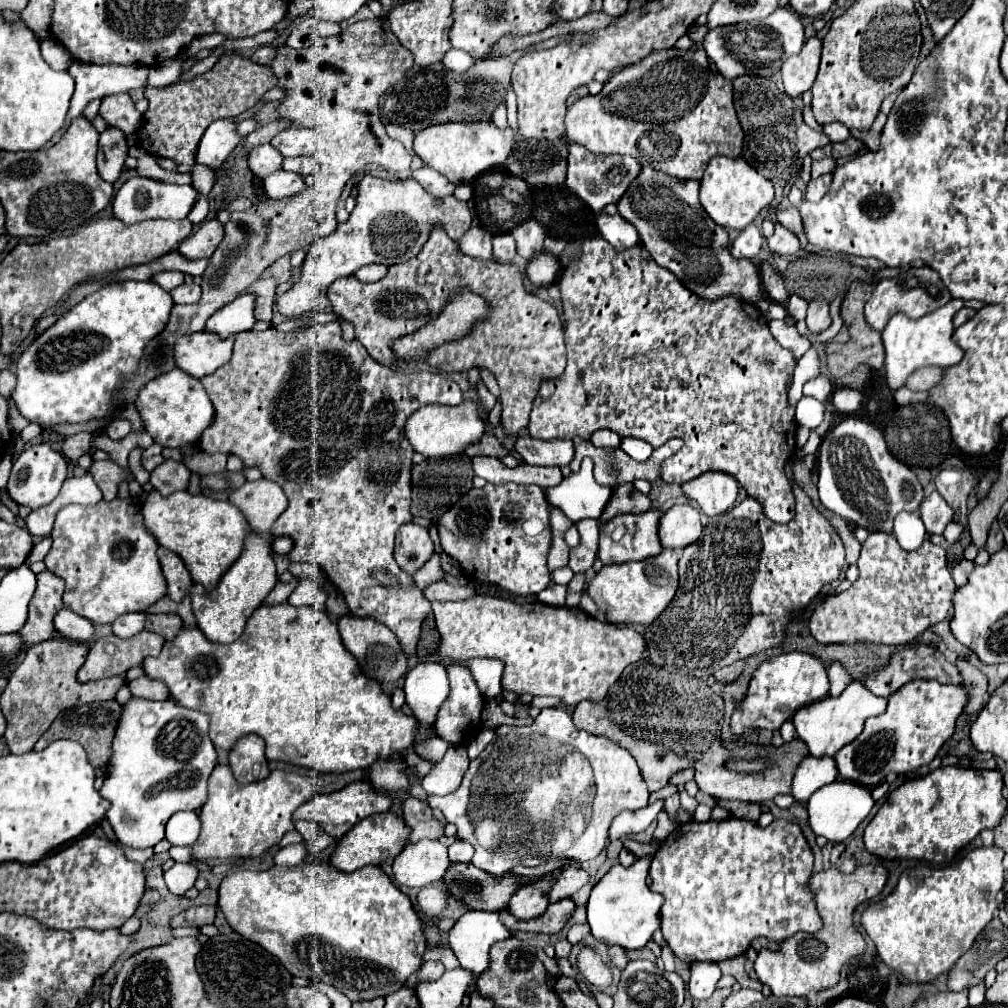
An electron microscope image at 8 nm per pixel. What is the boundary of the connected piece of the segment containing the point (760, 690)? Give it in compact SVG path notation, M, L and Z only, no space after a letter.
M788 652L780 656L772 656L760 664L760 668L752 674L750 688L740 704L740 708L732 714L730 728L734 734L744 734L750 726L776 730L784 720L790 720L800 706L808 706L816 700L828 696L830 680L826 666L820 658L808 652Z

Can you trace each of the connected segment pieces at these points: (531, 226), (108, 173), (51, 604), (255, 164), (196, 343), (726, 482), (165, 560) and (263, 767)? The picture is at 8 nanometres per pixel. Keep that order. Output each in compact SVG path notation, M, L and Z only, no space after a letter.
M528 220L520 226L516 226L516 230L512 230L512 234L514 234L516 246L518 246L516 252L526 260L532 258L532 254L538 254L540 248L544 248L546 232L536 220Z
M106 128L100 134L98 142L98 168L100 176L106 182L116 182L120 172L124 170L124 160L128 156L128 142L126 134L116 128Z
M44 570L36 574L38 588L30 600L30 612L24 628L20 630L24 638L24 648L30 648L32 644L50 640L54 634L52 618L62 608L62 594L64 594L64 580L52 574L50 570Z
M270 144L258 146L248 154L248 166L258 178L264 178L266 174L280 170L280 164L282 164L282 154L274 150Z
M196 332L184 334L174 344L174 360L180 370L194 378L214 374L216 368L224 366L232 356L234 336L220 340L216 334Z
M718 470L702 474L700 478L694 478L692 482L686 482L682 486L684 494L694 498L700 506L700 510L714 518L720 514L726 514L736 500L738 484L730 474L720 474Z
M164 546L158 548L158 558L160 558L160 564L162 564L162 572L164 572L164 578L168 582L168 596L176 602L182 600L182 596L186 594L184 590L192 586L192 578L190 578L190 572L186 570L182 558L172 552L172 550L166 550Z
M256 734L240 738L230 750L230 768L234 778L242 784L266 778L270 770L268 760L264 758L264 742Z

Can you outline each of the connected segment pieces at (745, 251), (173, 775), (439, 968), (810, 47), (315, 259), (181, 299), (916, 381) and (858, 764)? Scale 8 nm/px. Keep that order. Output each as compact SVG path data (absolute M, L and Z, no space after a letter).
M752 222L752 224L748 224L748 226L738 234L738 238L732 242L730 252L732 252L734 258L754 258L754 256L760 252L762 242L764 242L762 232L760 232L758 226Z
M130 698L124 708L122 708L122 716L120 716L120 722L118 722L118 728L116 728L116 736L114 736L114 754L110 758L110 766L108 766L108 774L106 774L106 780L104 780L104 786L100 790L100 794L110 800L110 810L106 814L116 838L120 844L126 844L126 846L132 846L132 848L148 848L148 846L154 846L156 842L160 842L164 838L164 826L168 822L168 818L180 810L196 810L198 806L204 804L206 800L206 782L208 782L208 776L210 772L214 770L216 766L216 748L208 736L208 726L210 726L210 718L200 712L200 710L192 710L192 708L184 708L184 706L178 706L174 700L142 700L142 698Z
M424 962L424 966L420 968L420 972L418 972L418 982L416 982L416 986L420 984L420 982L434 982L436 978L440 978L442 974L446 972L446 968L444 968L444 964L442 962Z
M808 38L802 52L796 56L790 56L782 64L784 90L790 98L802 96L816 82L818 64L820 64L820 50L822 50L822 42L818 38Z
M366 174L356 187L361 190L350 218L344 224L338 224L332 234L310 246L302 264L300 282L278 298L278 310L284 316L294 318L312 312L322 286L330 286L334 280L354 274L360 266L372 262L390 266L414 258L428 240L432 222L440 222L452 240L460 240L472 224L472 214L466 202L460 202L454 196L432 198L432 194L424 192L412 178L382 180Z
M182 284L170 292L174 304L196 304L200 300L200 286L196 284Z
M920 368L910 374L906 388L910 388L912 392L930 390L940 382L940 376L942 376L942 368Z
M908 682L888 698L882 714L868 718L862 734L844 746L834 758L838 776L868 788L874 788L890 774L906 774L934 760L942 744L954 734L958 716L968 704L968 688L940 682Z

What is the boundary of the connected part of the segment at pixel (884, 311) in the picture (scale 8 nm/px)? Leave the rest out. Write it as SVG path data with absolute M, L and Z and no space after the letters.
M920 266L920 268L910 268L906 272L900 272L900 276L896 276L896 278L880 280L876 284L870 300L866 302L864 314L866 314L866 322L874 330L884 330L888 320L898 312L904 312L908 318L920 318L920 316L944 306L950 300L952 300L952 296L948 294L948 290L942 284L936 270L932 270L928 266Z

